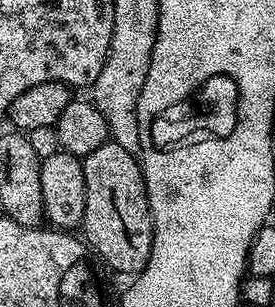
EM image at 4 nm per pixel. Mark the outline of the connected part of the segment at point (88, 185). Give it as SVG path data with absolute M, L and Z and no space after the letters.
M110 141L102 143L97 149L93 149L93 153L82 156L83 172L85 173L85 213L83 214L81 231L85 236L85 242L88 248L90 248L98 258L100 255L113 270L131 271L130 273L138 273L143 270L143 267L147 264L149 257L151 256L151 246L153 245L153 237L155 236L155 225L151 221L151 206L147 200L147 180L143 174L140 160L137 161L135 158L136 156L132 154L132 152L121 149L121 145L117 145Z

